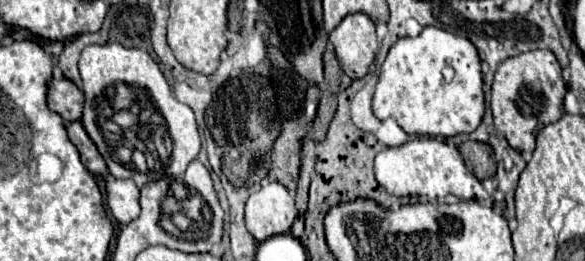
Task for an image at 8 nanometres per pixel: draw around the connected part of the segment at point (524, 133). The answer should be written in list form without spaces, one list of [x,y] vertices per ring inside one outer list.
[[[531,50],[507,58],[493,80],[491,110],[495,118],[495,128],[503,132],[509,146],[529,156],[535,148],[535,136],[539,130],[563,116],[563,96],[567,86],[561,78],[561,66],[549,50]]]

